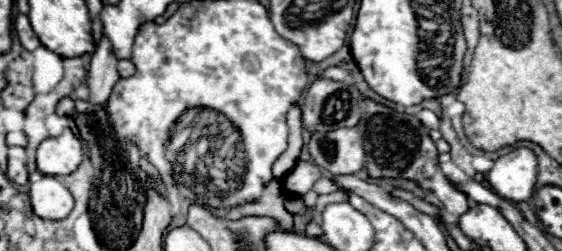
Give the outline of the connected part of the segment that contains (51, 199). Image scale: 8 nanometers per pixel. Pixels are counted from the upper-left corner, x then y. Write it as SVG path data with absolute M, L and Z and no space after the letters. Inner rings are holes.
M42 176L38 182L30 184L28 196L34 214L44 220L62 220L74 208L70 190L64 188L54 176Z

